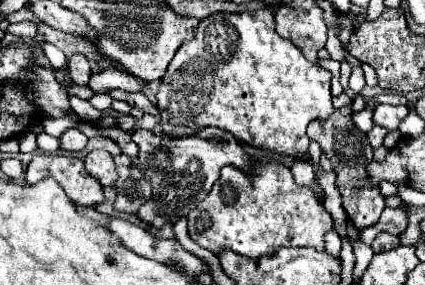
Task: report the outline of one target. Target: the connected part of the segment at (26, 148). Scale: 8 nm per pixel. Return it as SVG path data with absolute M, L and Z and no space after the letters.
M24 132L18 142L20 142L20 152L36 152L38 150L34 132Z

